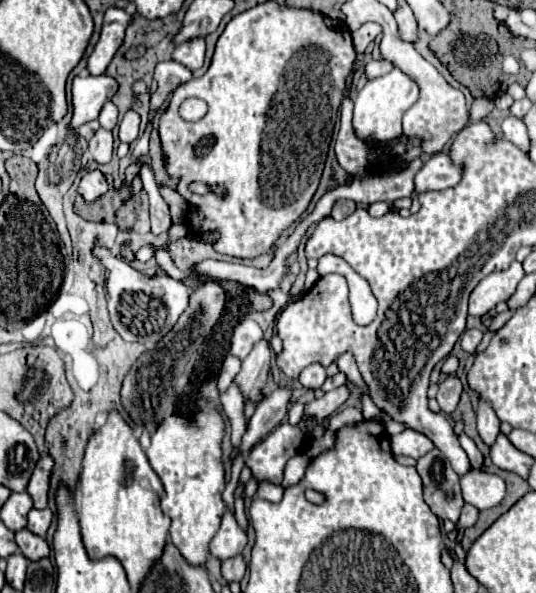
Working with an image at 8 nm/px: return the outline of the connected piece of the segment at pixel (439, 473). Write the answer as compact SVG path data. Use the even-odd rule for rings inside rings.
M433 449L417 461L417 473L423 479L423 495L429 509L439 519L457 523L465 501L459 487L459 475L451 469L447 457L443 457L439 449Z

